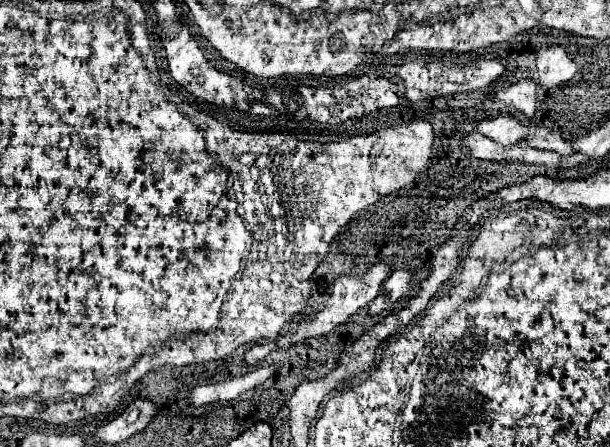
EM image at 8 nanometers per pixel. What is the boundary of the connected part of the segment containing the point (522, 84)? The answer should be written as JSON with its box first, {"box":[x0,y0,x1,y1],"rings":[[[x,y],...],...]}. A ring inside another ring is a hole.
{"box":[497,78,537,116],"rings":[[[523,78],[509,86],[507,90],[501,90],[497,94],[497,100],[503,100],[507,106],[517,108],[525,116],[533,116],[537,102],[537,82],[531,78]]]}

